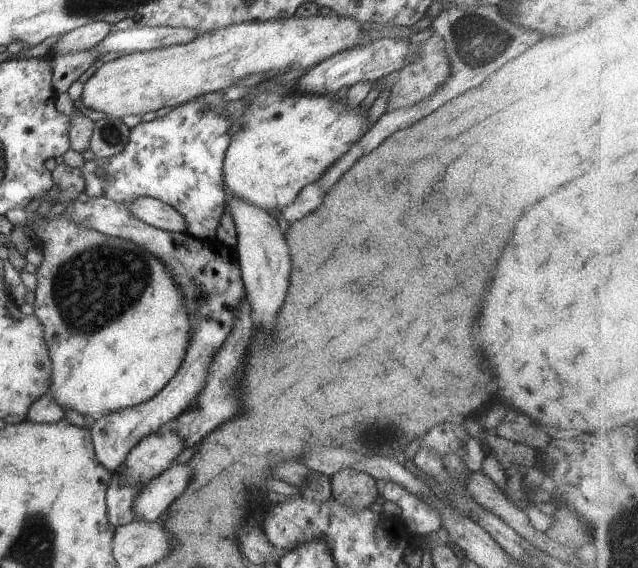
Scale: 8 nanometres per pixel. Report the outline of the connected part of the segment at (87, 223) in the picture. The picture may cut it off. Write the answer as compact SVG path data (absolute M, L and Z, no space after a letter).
M91 197L87 202L71 201L64 208L64 214L78 225L96 230L110 237L122 238L137 243L153 256L165 260L167 268L173 272L177 284L181 286L186 307L192 322L192 338L184 363L177 374L153 398L144 403L103 413L90 429L97 460L110 470L117 472L129 451L157 429L169 425L180 412L187 410L201 392L209 362L221 348L233 326L233 310L245 294L244 282L240 273L236 249L226 247L219 241L194 239L189 233L167 232L135 218L125 203L116 203L105 197Z

